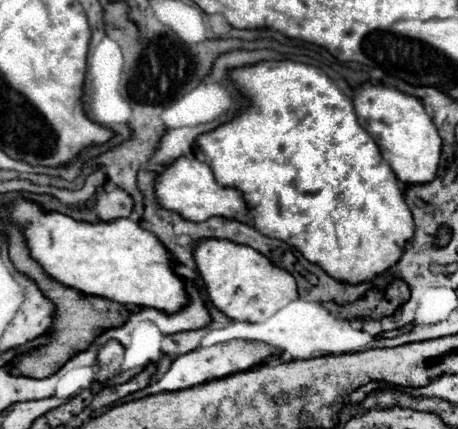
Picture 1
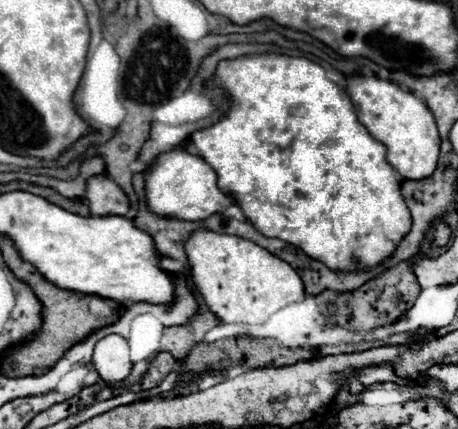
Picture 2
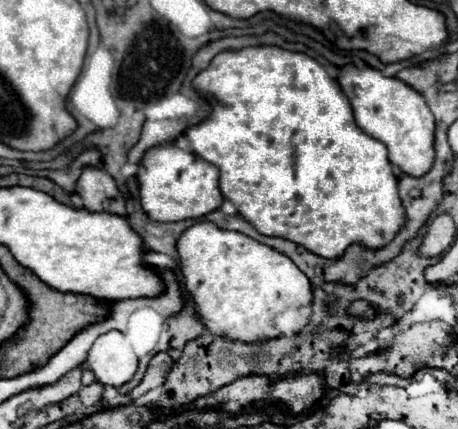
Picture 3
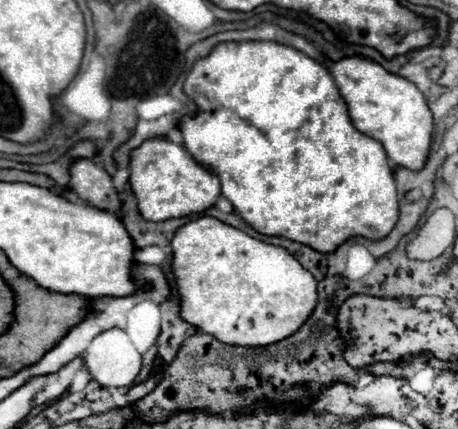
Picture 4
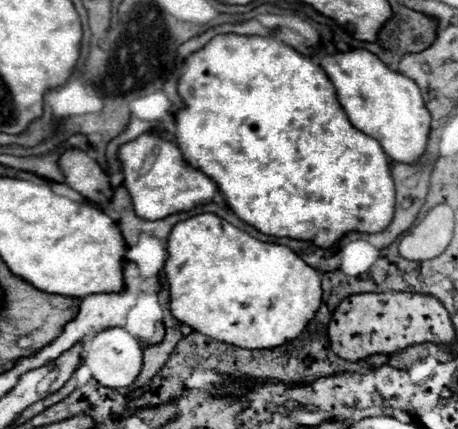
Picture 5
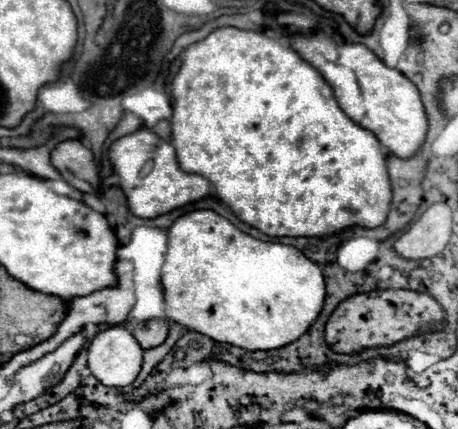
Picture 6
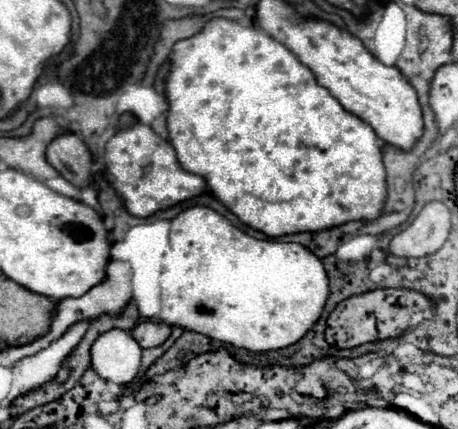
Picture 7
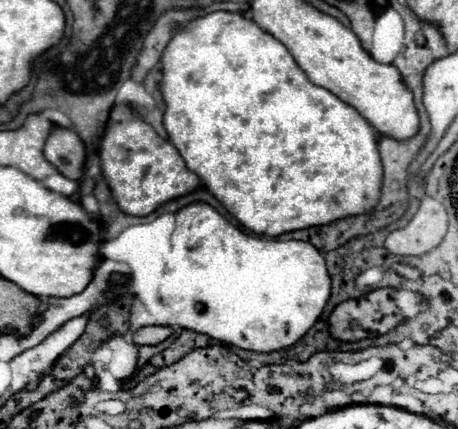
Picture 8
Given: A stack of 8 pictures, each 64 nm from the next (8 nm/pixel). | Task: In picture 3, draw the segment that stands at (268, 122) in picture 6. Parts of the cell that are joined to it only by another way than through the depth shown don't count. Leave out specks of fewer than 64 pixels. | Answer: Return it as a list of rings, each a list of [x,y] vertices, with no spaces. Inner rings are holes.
[[[248,46],[242,50],[222,50],[220,54],[216,54],[212,58],[212,62],[204,70],[200,70],[194,76],[192,88],[198,90],[200,96],[208,98],[208,102],[212,106],[212,114],[208,116],[208,120],[188,126],[184,136],[188,138],[192,152],[198,158],[214,164],[220,170],[222,196],[230,198],[236,204],[240,216],[244,220],[248,220],[260,234],[292,240],[292,242],[308,248],[310,252],[316,252],[318,256],[340,256],[340,252],[344,252],[344,248],[348,248],[354,240],[362,242],[368,248],[382,248],[400,230],[400,224],[404,224],[404,208],[400,208],[400,196],[398,196],[398,178],[394,176],[386,146],[380,140],[374,140],[372,136],[368,136],[360,128],[356,128],[352,108],[348,104],[348,98],[340,90],[338,82],[334,78],[330,78],[328,72],[310,56],[306,56],[302,52],[290,52],[290,50],[284,50],[278,46]]]

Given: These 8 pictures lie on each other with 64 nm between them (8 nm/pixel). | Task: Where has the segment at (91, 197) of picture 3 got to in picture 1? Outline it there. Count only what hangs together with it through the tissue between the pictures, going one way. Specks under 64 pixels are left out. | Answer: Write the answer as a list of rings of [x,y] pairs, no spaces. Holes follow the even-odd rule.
[[[100,186],[96,190],[96,214],[100,220],[126,218],[132,212],[132,198],[118,186]]]

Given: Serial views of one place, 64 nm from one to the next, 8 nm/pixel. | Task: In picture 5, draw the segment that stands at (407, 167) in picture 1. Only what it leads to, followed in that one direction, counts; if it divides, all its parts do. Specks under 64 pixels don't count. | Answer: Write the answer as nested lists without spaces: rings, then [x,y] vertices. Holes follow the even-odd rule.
[[[316,48],[314,56],[320,58],[320,66],[332,80],[346,116],[358,130],[376,138],[390,160],[412,164],[412,160],[420,158],[428,142],[430,112],[424,108],[420,88],[414,80],[390,70],[378,56],[364,48],[348,52],[326,52],[324,48]]]

